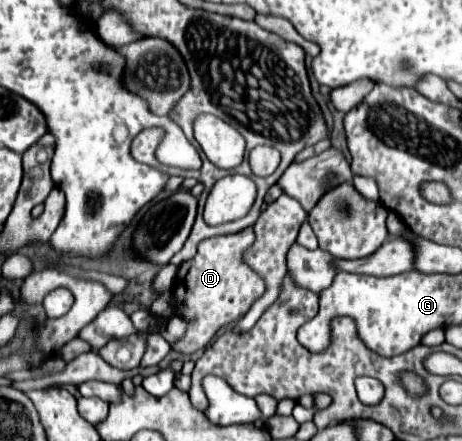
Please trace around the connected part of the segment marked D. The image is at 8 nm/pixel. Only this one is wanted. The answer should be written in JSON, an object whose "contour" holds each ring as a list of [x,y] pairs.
{"contour":[[[253,227],[233,235],[205,239],[201,241],[197,255],[179,267],[177,281],[173,283],[173,295],[177,301],[177,309],[181,309],[181,317],[191,317],[195,319],[195,323],[187,325],[185,337],[175,343],[173,349],[185,355],[203,349],[221,327],[235,323],[237,317],[247,313],[253,301],[257,301],[265,293],[263,277],[241,261],[241,253],[245,251],[245,247],[251,247],[254,241]]]}

